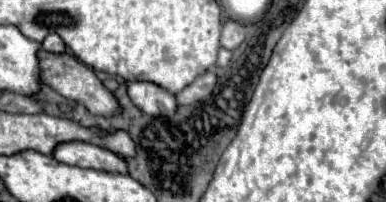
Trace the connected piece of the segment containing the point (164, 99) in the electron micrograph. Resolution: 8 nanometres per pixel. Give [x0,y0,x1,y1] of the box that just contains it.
[127,81,177,115]

